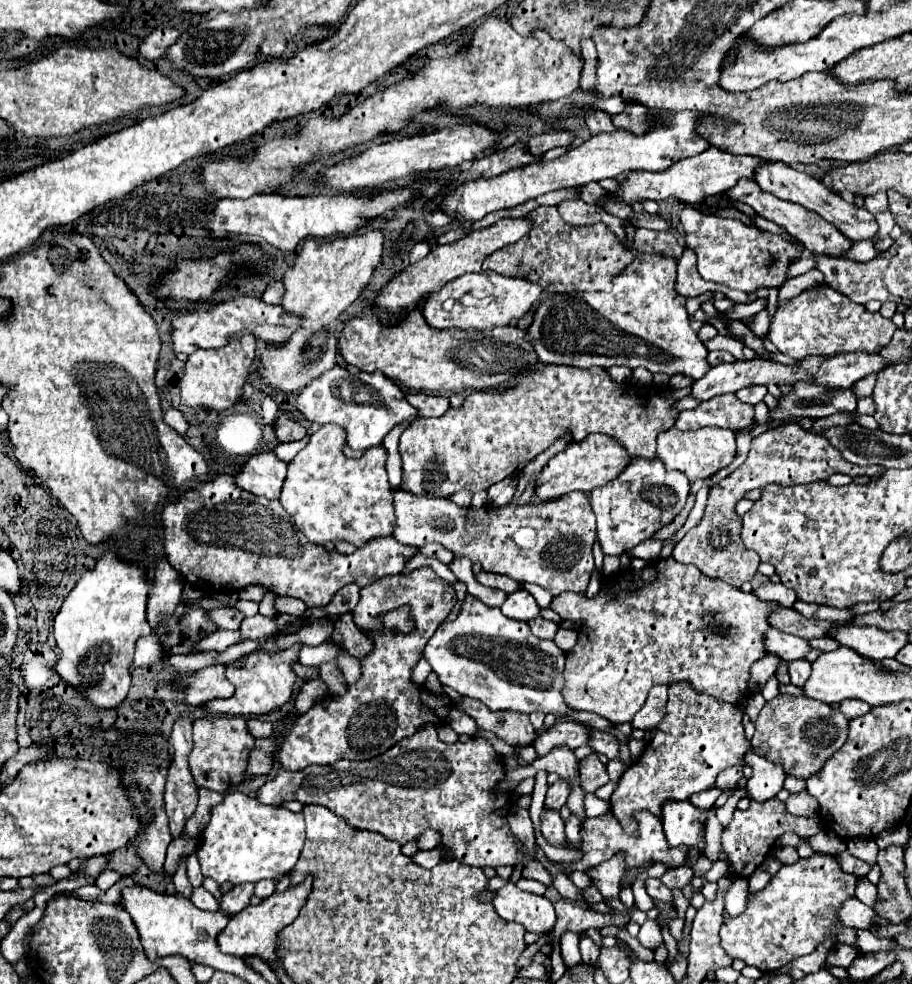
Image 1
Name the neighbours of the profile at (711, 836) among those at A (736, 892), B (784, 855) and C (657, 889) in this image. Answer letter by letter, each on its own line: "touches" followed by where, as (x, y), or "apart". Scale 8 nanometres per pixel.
A: apart
B: apart
C: apart

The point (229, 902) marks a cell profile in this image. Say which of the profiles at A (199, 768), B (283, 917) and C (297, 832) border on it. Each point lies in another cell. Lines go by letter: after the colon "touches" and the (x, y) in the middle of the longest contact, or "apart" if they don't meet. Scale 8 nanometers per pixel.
A: apart
B: touches (241, 910)
C: touches (244, 883)

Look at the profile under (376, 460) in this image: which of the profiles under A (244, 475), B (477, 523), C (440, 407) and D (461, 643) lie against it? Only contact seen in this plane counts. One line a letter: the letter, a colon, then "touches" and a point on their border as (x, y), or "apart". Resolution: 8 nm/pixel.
A: touches (283, 481)
B: touches (394, 512)
C: apart
D: apart

